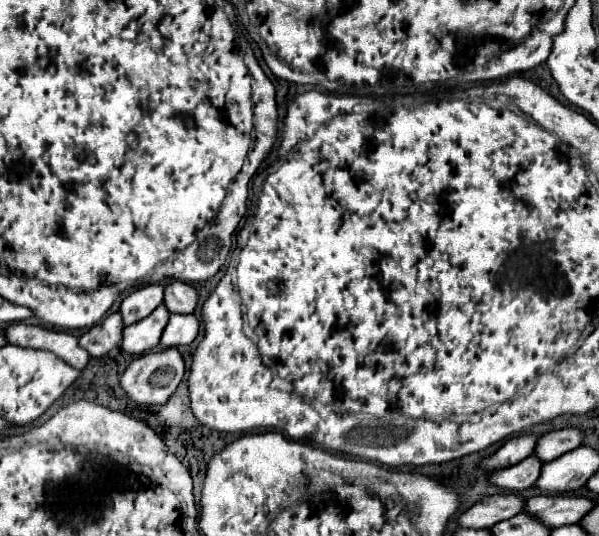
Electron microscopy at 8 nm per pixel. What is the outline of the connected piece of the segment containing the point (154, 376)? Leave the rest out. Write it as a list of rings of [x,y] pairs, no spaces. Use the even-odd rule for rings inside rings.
[[[165,348],[161,352],[147,352],[135,358],[121,376],[121,388],[137,404],[165,404],[177,390],[185,376],[185,362],[177,348]]]

